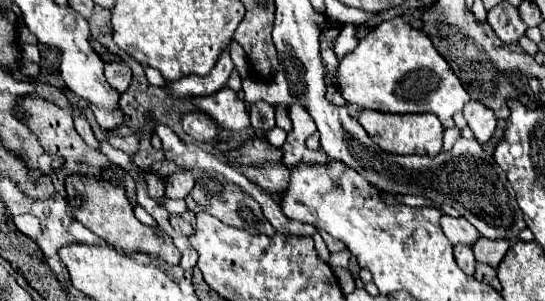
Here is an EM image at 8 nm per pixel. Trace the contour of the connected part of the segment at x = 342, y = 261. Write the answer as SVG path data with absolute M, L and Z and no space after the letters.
M347 248L341 252L331 254L330 256L330 265L332 267L338 266L347 269L349 265L349 260L351 253Z

